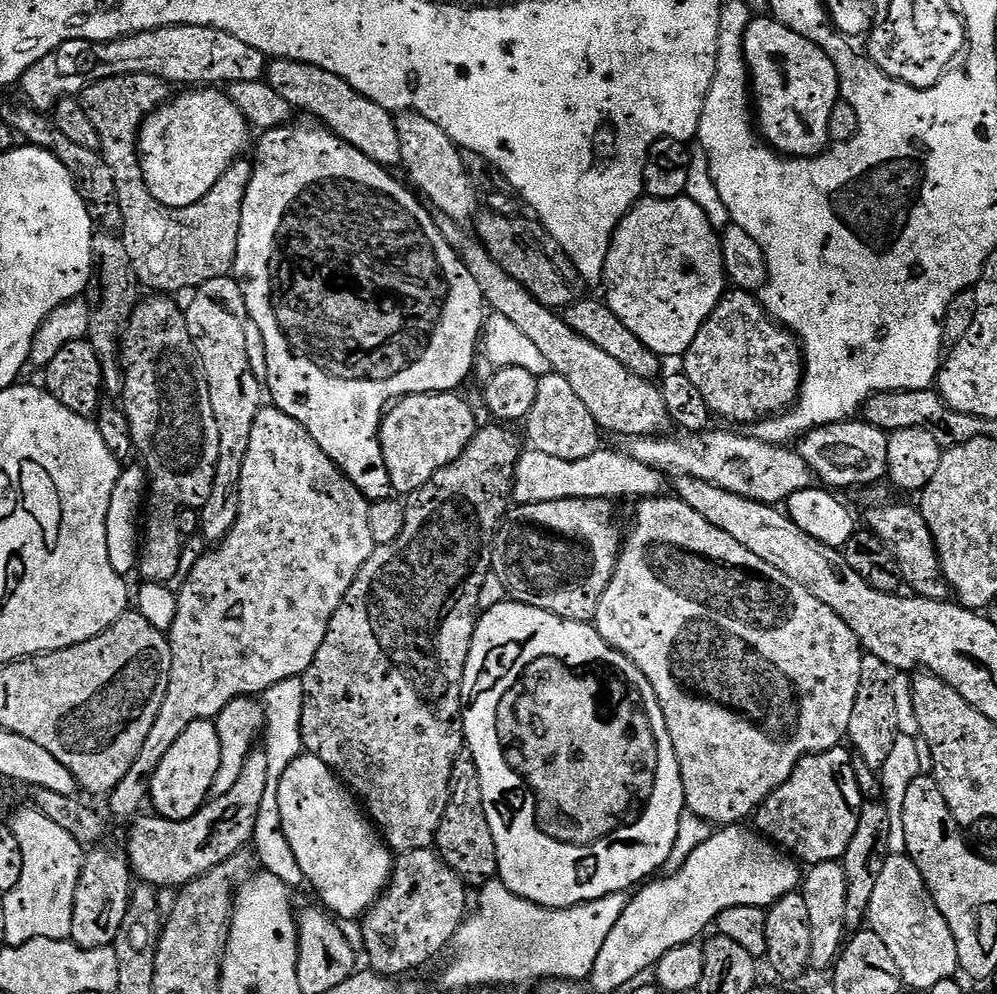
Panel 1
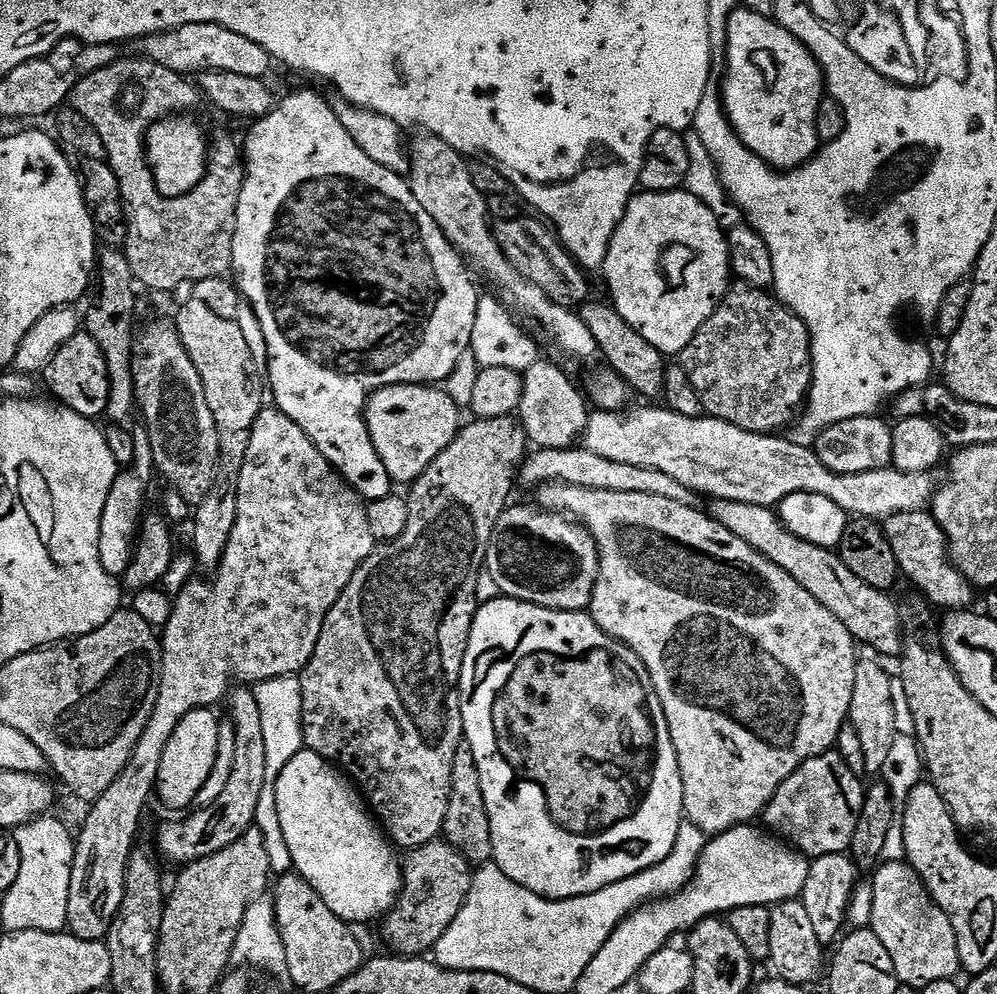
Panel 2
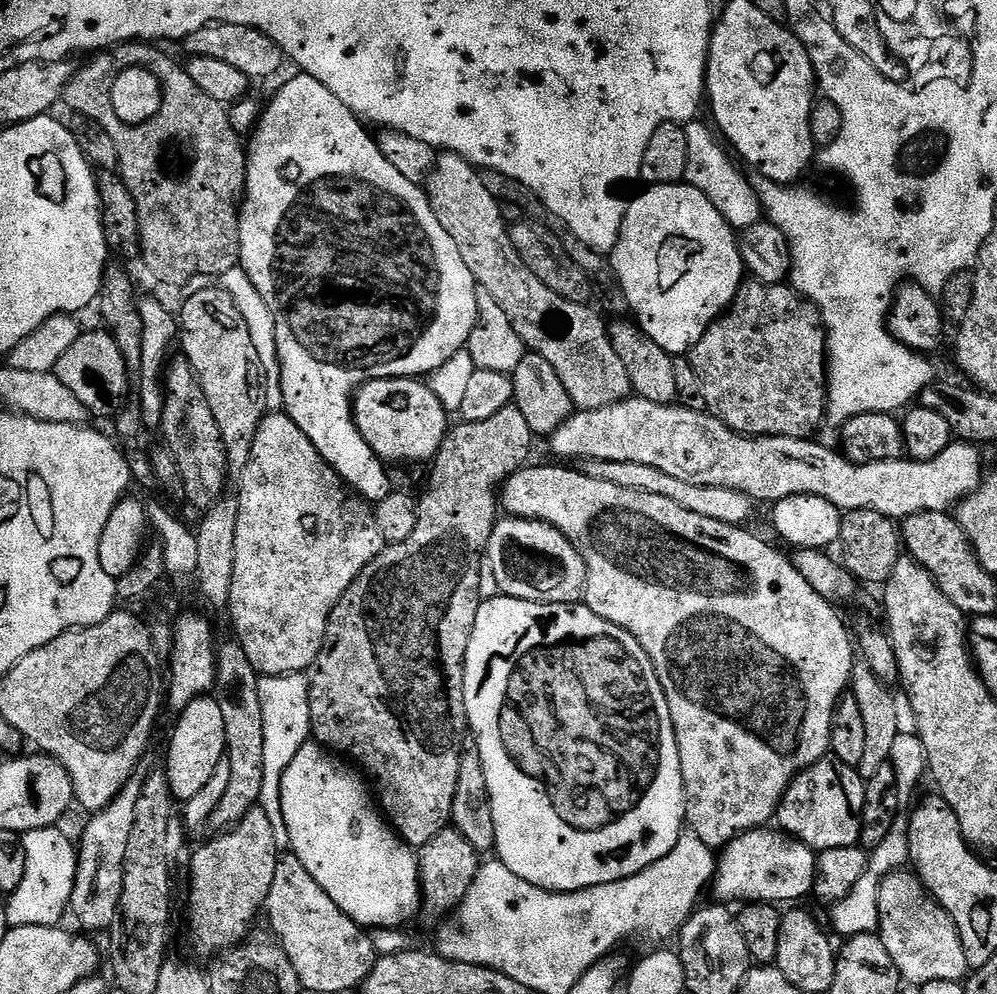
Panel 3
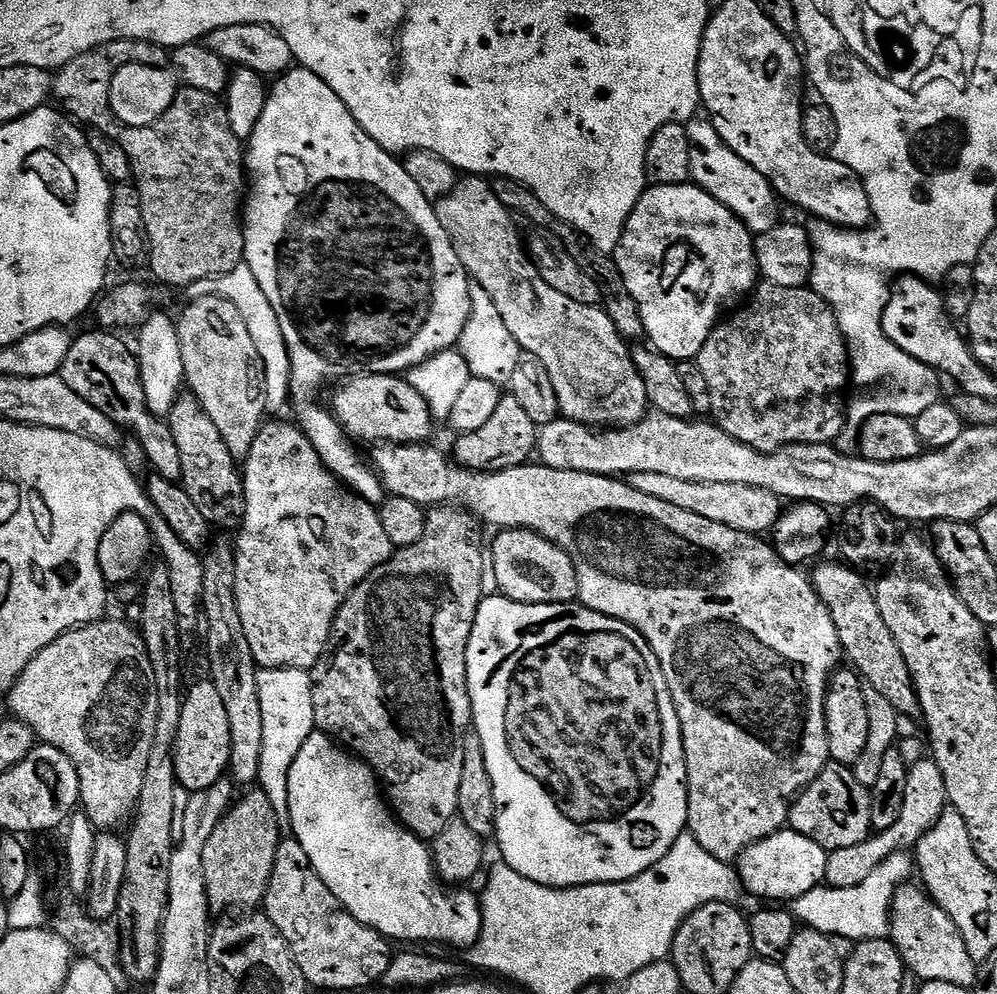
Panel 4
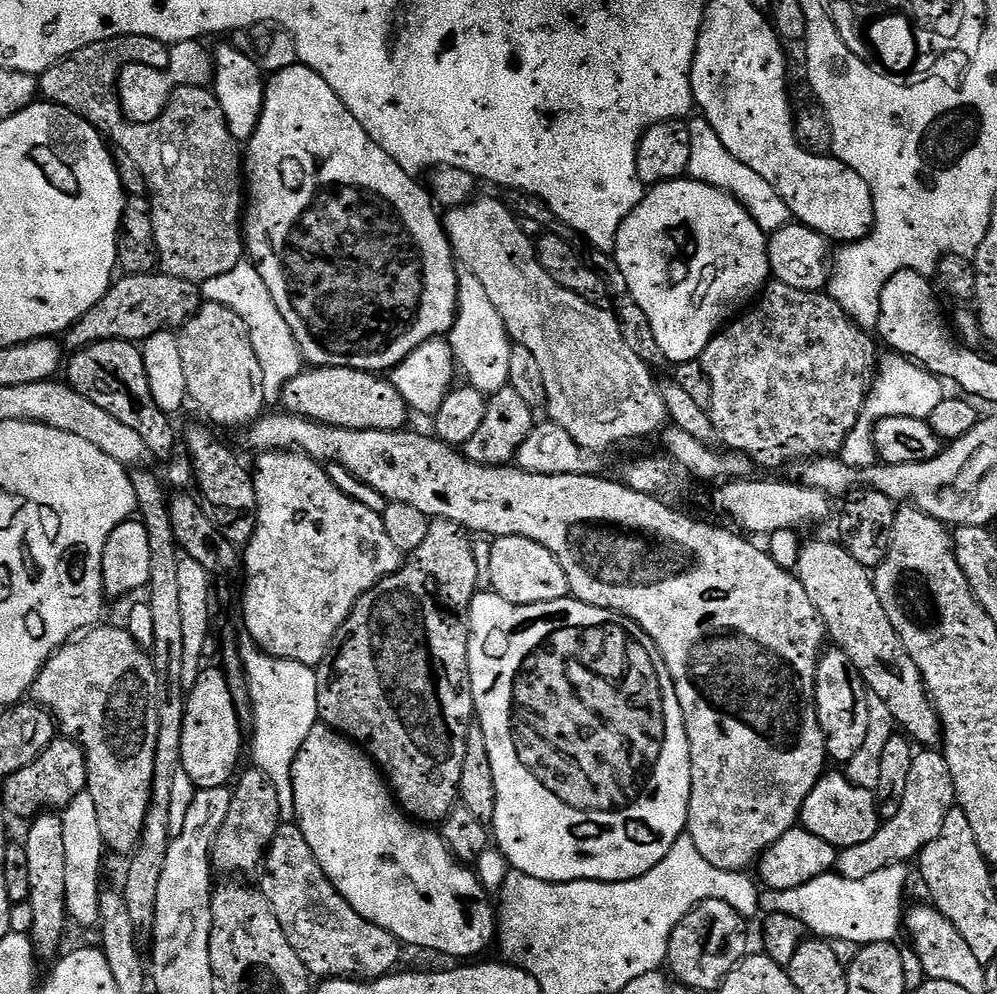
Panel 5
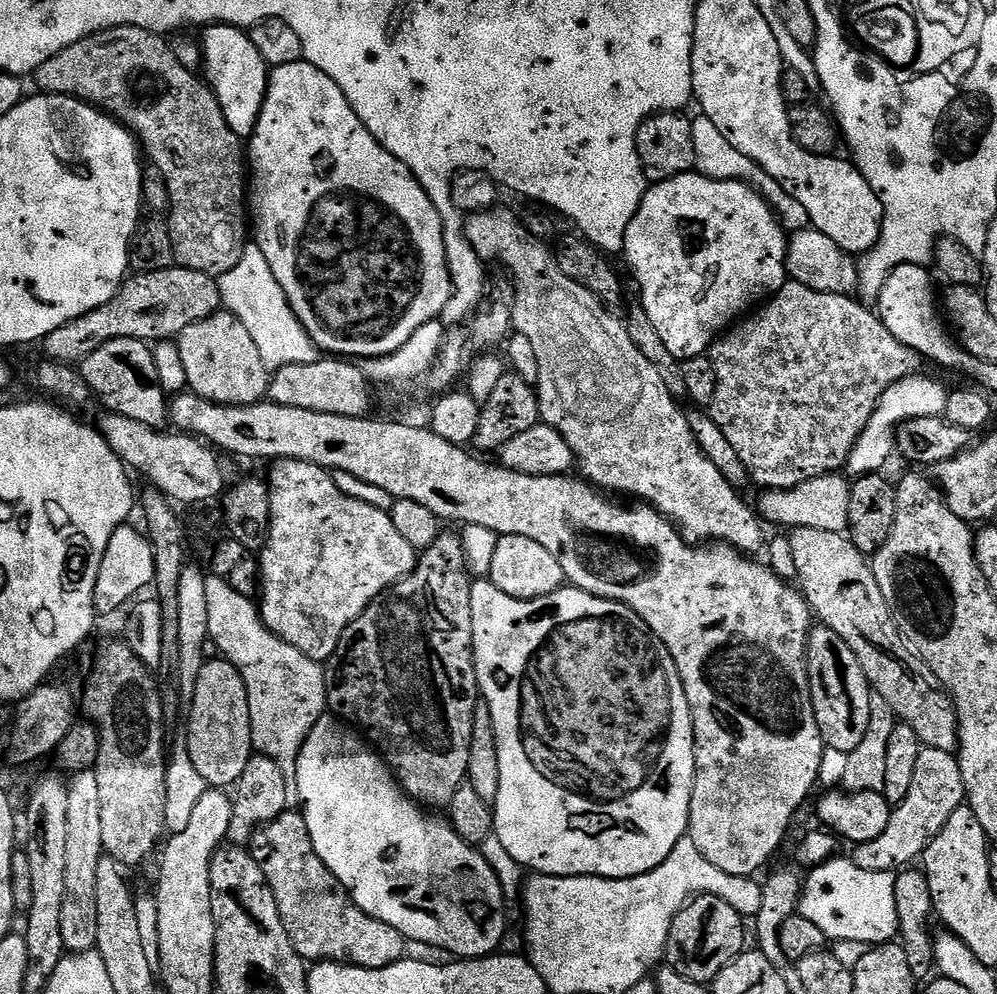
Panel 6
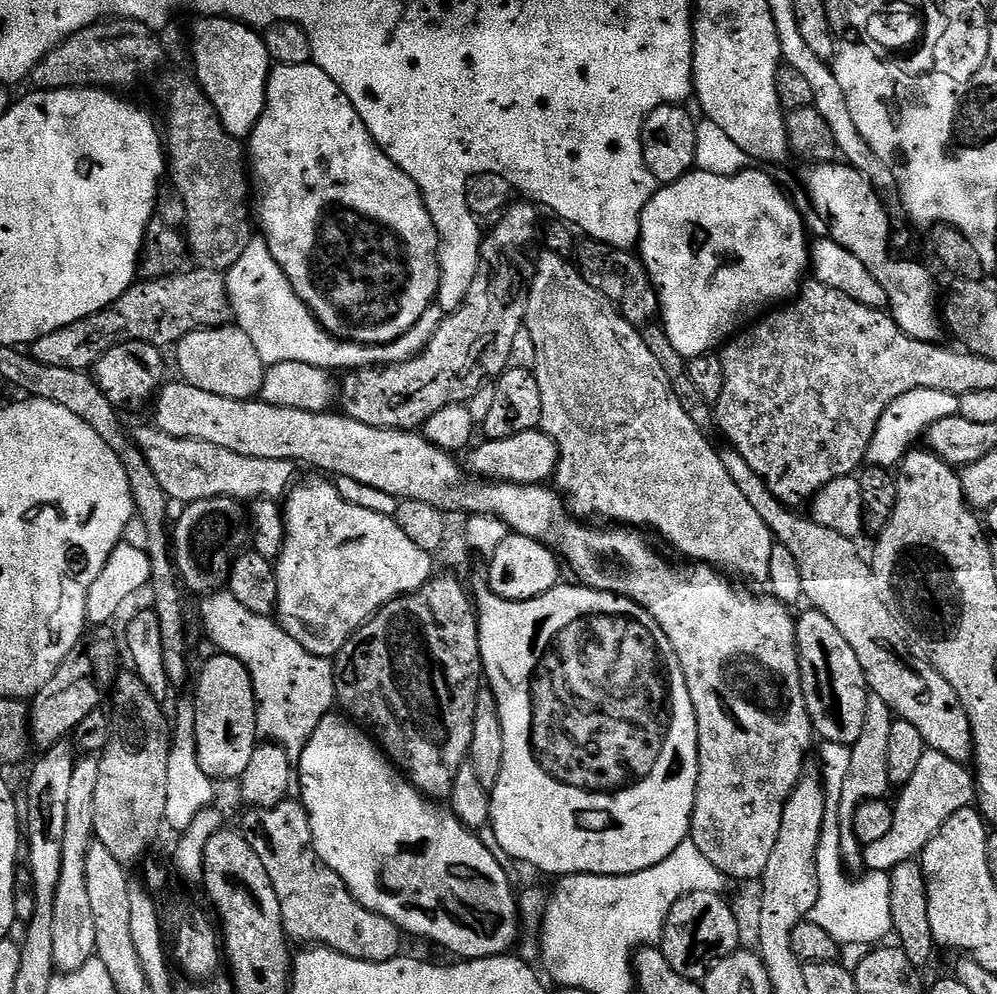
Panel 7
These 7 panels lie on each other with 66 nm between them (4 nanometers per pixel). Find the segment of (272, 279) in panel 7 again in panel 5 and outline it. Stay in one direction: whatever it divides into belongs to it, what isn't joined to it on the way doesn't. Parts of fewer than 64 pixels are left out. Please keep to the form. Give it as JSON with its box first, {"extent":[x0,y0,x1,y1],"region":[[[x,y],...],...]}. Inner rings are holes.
{"extent":[200,260,304,408],"region":[[[243,260],[226,274],[203,281],[200,289],[201,297],[207,303],[224,305],[234,310],[246,322],[247,332],[254,346],[254,354],[257,355],[258,362],[262,366],[264,403],[270,408],[279,405],[286,382],[303,371],[304,359],[290,326],[286,324],[281,311],[275,305],[270,290],[262,279],[262,274],[258,274],[256,265],[251,261]]]}

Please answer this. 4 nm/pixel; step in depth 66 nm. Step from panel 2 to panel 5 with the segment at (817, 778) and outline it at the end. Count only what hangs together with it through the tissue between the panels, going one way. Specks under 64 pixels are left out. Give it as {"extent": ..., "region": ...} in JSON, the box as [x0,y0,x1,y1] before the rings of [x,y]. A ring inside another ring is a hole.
{"extent":[799,770,882,850],"region":[[[828,770],[816,783],[814,790],[810,790],[810,794],[806,794],[806,802],[800,811],[799,823],[810,834],[822,838],[824,842],[830,843],[839,850],[850,846],[862,846],[862,842],[870,842],[870,838],[874,838],[874,834],[880,829],[882,821],[873,792],[862,786],[854,786],[854,782],[850,782],[843,771],[832,772],[832,770]]]}

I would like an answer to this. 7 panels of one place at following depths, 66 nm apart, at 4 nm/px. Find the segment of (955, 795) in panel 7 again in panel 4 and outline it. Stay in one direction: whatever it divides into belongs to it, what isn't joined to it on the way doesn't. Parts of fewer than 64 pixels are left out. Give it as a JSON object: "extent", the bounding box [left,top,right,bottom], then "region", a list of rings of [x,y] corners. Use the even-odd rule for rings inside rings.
{"extent":[825,758,949,888],"region":[[[925,758],[911,765],[906,782],[906,802],[902,802],[902,818],[894,822],[884,832],[875,833],[871,838],[858,842],[858,846],[846,846],[846,850],[834,850],[828,853],[825,881],[833,888],[849,888],[866,878],[892,852],[915,849],[916,843],[924,837],[926,830],[938,820],[944,809],[949,807],[946,794],[946,778],[938,770],[935,760]]]}

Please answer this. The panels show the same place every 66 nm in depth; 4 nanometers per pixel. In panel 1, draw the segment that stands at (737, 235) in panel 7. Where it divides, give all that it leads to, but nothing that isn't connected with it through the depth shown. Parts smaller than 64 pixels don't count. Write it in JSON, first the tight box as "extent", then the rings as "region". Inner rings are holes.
{"extent":[604,194,726,350],"region":[[[685,194],[678,197],[662,198],[655,200],[651,198],[641,198],[628,213],[620,220],[620,225],[612,232],[612,241],[608,244],[608,253],[604,256],[604,284],[608,287],[608,296],[606,295],[606,303],[611,312],[619,318],[626,326],[626,330],[630,330],[638,337],[646,347],[653,350],[661,350],[667,344],[672,344],[676,340],[676,335],[680,332],[680,327],[684,324],[684,319],[688,316],[688,311],[699,302],[704,296],[704,291],[708,288],[709,305],[717,304],[720,297],[726,291],[726,273],[724,271],[724,260],[720,256],[719,241],[714,233],[713,226],[708,220],[708,216],[695,205]]]}

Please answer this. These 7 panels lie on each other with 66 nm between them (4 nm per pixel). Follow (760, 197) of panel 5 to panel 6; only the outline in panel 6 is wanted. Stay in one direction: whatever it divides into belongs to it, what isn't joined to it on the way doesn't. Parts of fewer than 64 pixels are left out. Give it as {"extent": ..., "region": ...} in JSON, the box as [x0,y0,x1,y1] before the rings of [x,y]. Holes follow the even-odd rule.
{"extent":[691,114,811,233],"region":[[[703,114],[696,116],[693,117],[691,129],[694,139],[695,169],[700,175],[715,180],[740,180],[751,185],[771,205],[779,217],[780,223],[791,233],[800,232],[811,225],[809,215],[806,214],[802,204],[793,198],[776,179],[770,178],[752,159],[746,158],[744,154],[740,154],[734,146],[729,144],[710,118],[706,118]]]}

